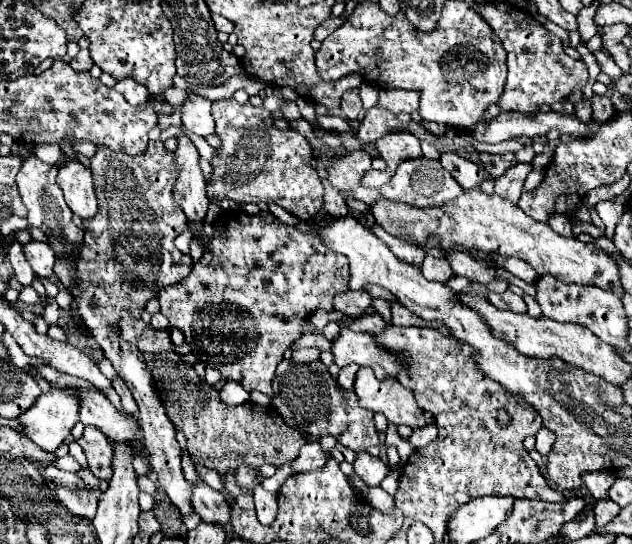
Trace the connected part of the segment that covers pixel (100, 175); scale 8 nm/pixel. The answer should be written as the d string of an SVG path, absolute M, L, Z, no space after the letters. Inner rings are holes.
M150 142L148 148L140 154L140 156L128 156L128 154L116 154L104 148L98 148L96 156L90 160L92 164L92 176L94 176L94 186L96 186L96 194L98 194L98 214L90 220L84 220L84 246L80 250L80 262L76 266L76 274L66 266L66 264L56 264L54 272L60 278L60 282L74 292L76 302L78 302L78 314L82 316L84 324L88 326L92 338L100 344L100 348L104 350L104 356L112 360L112 366L116 372L120 372L120 376L124 378L126 386L130 388L138 408L140 408L140 428L144 432L144 446L150 454L150 464L152 470L158 474L158 484L164 488L164 492L168 494L168 498L172 500L172 504L180 510L182 516L190 516L194 514L192 508L192 498L188 498L188 482L182 474L182 448L176 442L176 430L172 426L172 422L166 418L164 406L156 394L156 388L152 384L152 376L142 360L140 350L136 348L136 344L126 342L120 336L118 330L118 322L122 318L122 312L128 312L132 318L140 318L142 312L146 310L146 304L158 296L158 292L168 286L168 284L178 284L180 280L184 280L192 268L194 262L190 260L188 254L182 254L176 246L174 246L174 238L184 230L184 210L176 208L176 202L172 200L172 188L176 182L176 164L174 164L174 154L164 150L162 142Z

